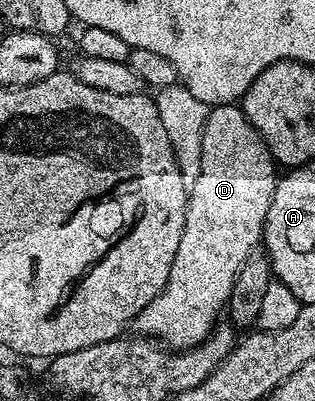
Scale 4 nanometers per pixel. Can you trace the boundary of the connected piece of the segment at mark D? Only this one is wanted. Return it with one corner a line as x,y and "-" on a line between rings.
235,103
217,104
209,111
201,146
201,170
188,194
182,242
178,242
178,254
174,254
170,278
154,301
156,324
176,350
197,348
221,319
242,262
246,262
249,254
261,243
266,214
270,210
278,179
277,161
269,152
263,136
248,121
243,107

